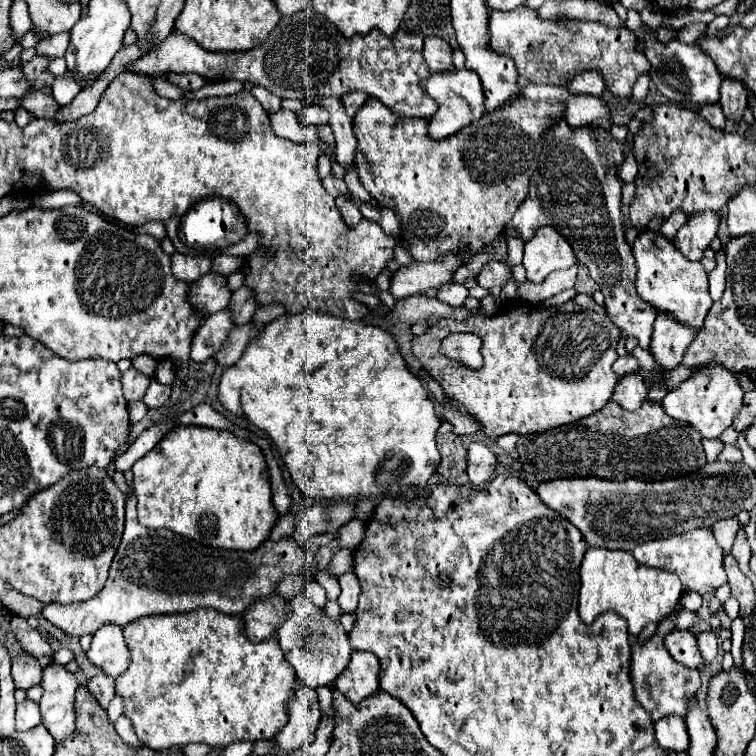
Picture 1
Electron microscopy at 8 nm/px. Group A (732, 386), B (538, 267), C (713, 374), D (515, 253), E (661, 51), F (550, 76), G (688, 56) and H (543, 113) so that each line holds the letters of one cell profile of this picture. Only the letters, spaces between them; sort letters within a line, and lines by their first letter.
A C
B
D
E G
F
H

